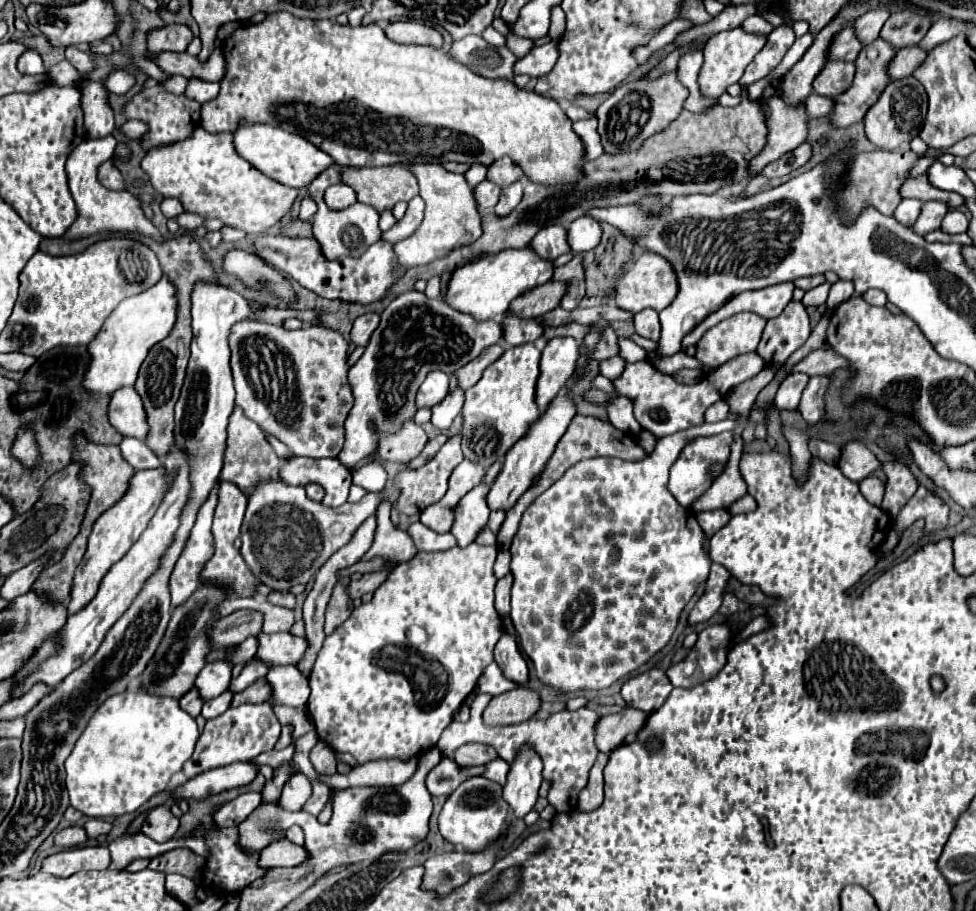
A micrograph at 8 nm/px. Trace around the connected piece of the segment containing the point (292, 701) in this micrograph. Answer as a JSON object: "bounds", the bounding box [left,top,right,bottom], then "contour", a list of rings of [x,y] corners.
{"bounds":[266,665,310,707],"contour":[[[292,665],[272,667],[266,679],[272,687],[272,699],[270,699],[272,705],[288,705],[288,707],[306,705],[310,697],[308,677],[298,669],[294,669]]]}

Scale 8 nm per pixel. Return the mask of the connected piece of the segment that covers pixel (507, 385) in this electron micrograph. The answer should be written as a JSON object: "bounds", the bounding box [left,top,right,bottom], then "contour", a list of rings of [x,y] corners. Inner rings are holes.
{"bounds":[464,343,540,469],"contour":[[[534,343],[510,347],[504,355],[488,365],[482,379],[466,391],[464,403],[464,457],[488,469],[492,463],[502,461],[506,451],[526,433],[528,425],[540,415],[536,407],[536,381],[538,381],[540,349]]]}

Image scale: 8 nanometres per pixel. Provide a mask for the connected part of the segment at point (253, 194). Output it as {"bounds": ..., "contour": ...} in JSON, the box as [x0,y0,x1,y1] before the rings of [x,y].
{"bounds":[140,127,298,235],"contour":[[[198,127],[186,141],[156,147],[146,153],[146,157],[140,163],[142,171],[148,175],[150,185],[160,197],[174,197],[182,203],[184,211],[198,213],[202,219],[220,219],[228,227],[236,227],[246,231],[248,235],[258,235],[268,231],[272,225],[276,225],[292,207],[298,191],[292,187],[286,187],[266,175],[262,175],[256,167],[252,167],[248,161],[244,161],[232,145],[232,133],[206,133],[202,127]]]}

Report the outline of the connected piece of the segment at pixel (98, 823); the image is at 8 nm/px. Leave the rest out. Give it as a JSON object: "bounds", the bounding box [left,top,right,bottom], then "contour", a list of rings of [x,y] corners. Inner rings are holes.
{"bounds":[84,819,112,839],"contour":[[[88,819],[84,823],[84,831],[88,835],[88,839],[96,839],[102,833],[108,833],[112,829],[112,823],[106,819]]]}

